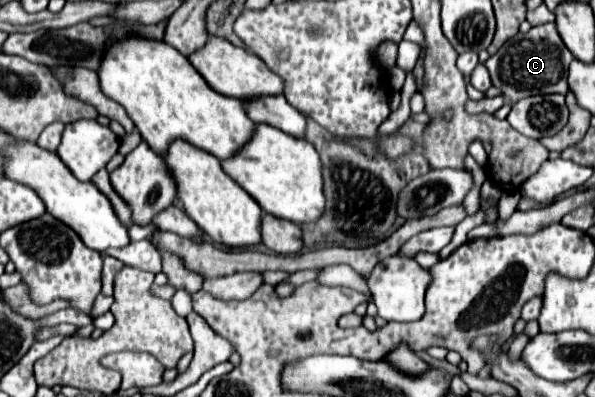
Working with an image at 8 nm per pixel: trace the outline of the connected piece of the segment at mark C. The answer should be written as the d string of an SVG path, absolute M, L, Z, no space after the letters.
M544 23L532 27L528 33L518 33L510 41L506 41L486 63L492 77L492 85L502 91L508 101L518 101L528 95L546 95L546 93L566 93L566 71L572 63L572 53L566 49L564 41L556 31L556 23Z

